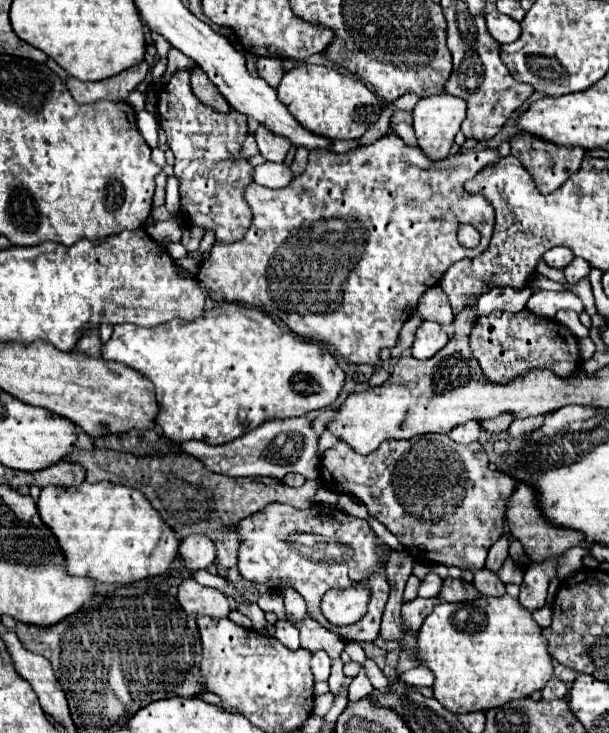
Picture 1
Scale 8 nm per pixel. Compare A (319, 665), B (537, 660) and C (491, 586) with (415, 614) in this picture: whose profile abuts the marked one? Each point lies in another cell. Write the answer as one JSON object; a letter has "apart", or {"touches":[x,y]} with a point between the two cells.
{"A":"apart","B":{"touches":[426,617]},"C":"apart"}

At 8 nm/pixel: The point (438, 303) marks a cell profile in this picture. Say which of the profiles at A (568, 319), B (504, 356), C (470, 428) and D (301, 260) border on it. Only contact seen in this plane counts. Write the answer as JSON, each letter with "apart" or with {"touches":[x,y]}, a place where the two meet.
{"A":"apart","B":"apart","C":"apart","D":{"touches":[421,295]}}

